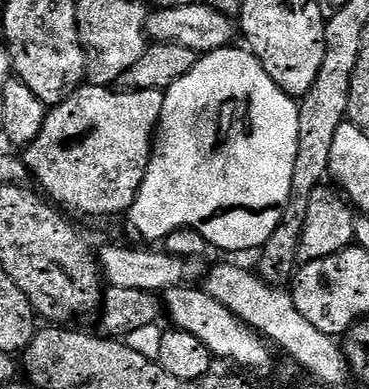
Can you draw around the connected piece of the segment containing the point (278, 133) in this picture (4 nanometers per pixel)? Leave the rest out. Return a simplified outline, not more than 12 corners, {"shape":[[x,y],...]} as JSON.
{"shape":[[248,49],[164,91],[127,219],[142,243],[275,232],[298,103]]}

